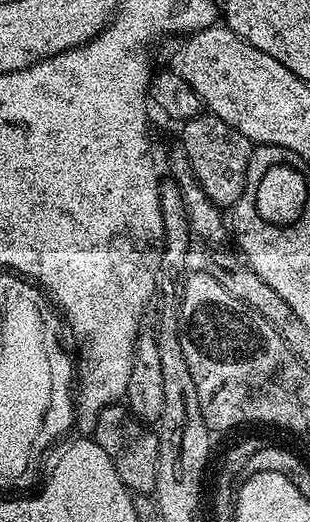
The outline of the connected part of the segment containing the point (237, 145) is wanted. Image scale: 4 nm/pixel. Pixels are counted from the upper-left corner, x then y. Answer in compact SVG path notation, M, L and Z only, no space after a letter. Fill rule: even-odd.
M211 112L199 113L196 118L185 121L182 128L184 131L178 138L183 143L188 164L192 167L200 191L214 206L235 206L244 191L244 173L248 170L254 143Z

